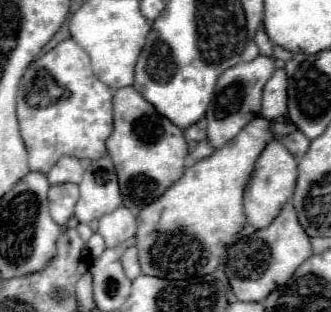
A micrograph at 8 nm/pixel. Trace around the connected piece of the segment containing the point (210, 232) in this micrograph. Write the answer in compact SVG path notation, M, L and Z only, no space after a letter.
M262 116L254 118L232 142L186 168L176 184L172 184L156 202L140 210L136 248L144 274L168 280L206 276L216 270L220 256L234 242L236 234L238 241L262 229L246 222L244 188L248 186L256 158L260 156L268 138L272 138L270 124L272 120Z

